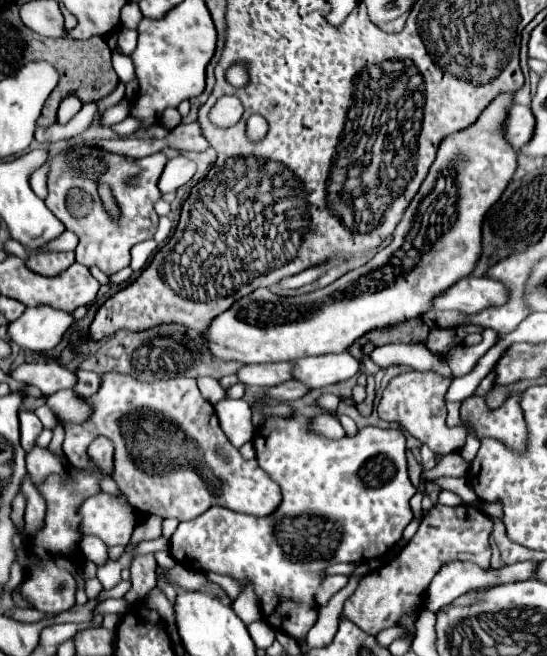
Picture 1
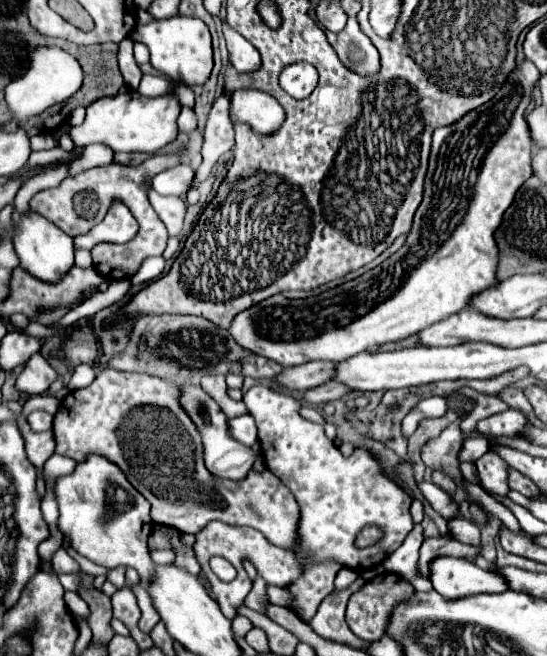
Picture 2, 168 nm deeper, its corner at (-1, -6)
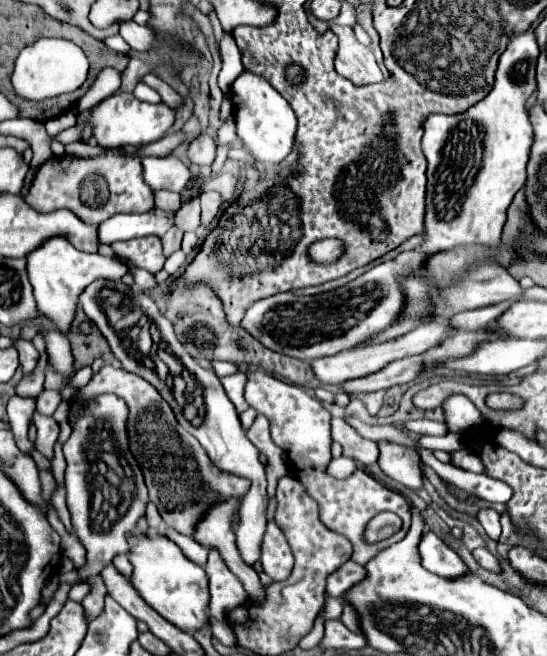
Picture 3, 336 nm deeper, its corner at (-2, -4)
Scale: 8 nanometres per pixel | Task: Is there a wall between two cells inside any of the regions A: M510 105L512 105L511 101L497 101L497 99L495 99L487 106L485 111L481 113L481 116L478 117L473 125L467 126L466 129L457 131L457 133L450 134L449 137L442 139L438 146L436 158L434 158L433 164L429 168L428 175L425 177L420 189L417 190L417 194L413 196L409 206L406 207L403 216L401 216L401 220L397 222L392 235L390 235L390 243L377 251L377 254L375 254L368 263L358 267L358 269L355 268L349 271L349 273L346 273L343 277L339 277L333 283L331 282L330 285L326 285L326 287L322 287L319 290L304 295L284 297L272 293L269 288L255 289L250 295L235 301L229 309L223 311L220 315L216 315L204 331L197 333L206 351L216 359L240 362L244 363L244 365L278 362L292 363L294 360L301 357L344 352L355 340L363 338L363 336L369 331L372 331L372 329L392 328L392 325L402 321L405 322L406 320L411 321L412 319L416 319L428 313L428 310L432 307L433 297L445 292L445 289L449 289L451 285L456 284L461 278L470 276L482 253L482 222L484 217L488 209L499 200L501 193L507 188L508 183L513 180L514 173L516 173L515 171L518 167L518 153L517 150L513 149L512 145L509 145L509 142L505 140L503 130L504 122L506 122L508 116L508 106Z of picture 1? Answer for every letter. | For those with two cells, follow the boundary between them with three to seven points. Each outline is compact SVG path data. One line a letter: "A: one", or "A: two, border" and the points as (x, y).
A: one

